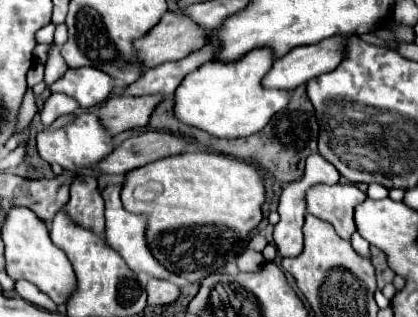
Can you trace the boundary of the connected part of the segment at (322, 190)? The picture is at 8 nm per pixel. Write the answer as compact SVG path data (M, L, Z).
M336 183L336 185L312 185L306 191L306 211L332 223L342 239L350 239L356 231L354 207L366 199L356 185Z

